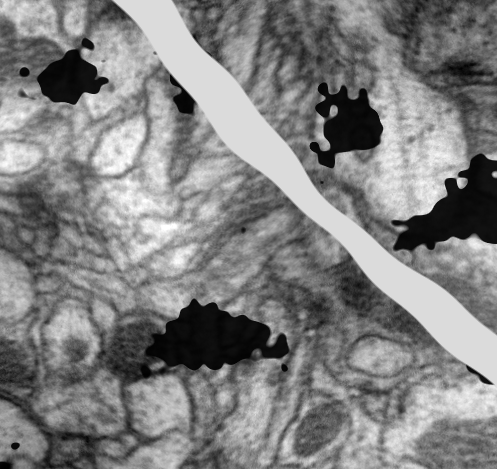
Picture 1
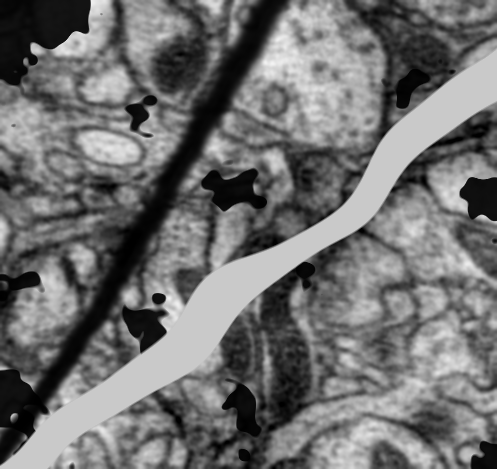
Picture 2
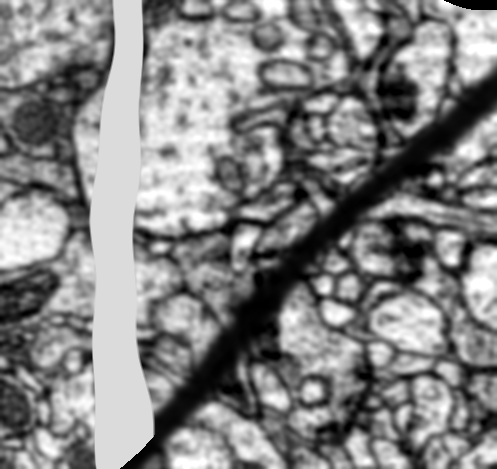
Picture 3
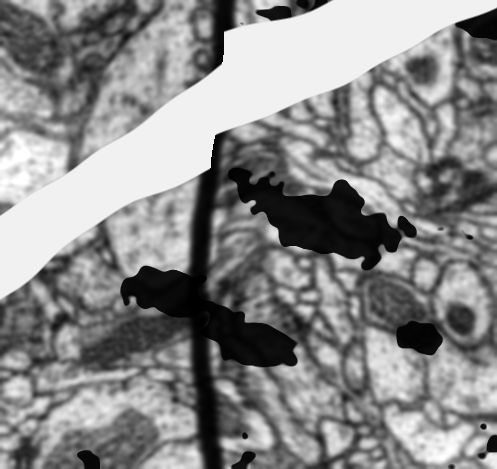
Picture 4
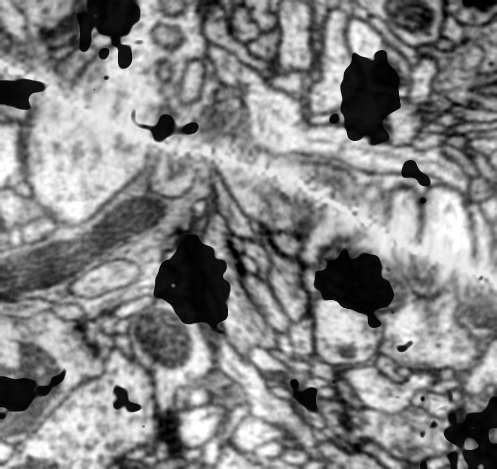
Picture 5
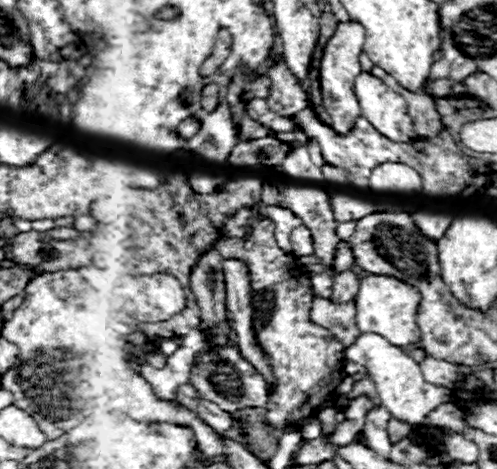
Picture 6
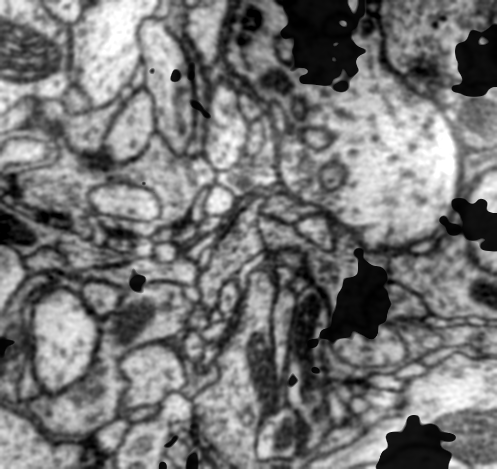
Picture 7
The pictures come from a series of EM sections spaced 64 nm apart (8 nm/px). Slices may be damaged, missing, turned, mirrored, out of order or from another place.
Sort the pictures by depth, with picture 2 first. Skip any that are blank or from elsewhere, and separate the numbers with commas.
2, 3, 7, 6, 1, 4, 5

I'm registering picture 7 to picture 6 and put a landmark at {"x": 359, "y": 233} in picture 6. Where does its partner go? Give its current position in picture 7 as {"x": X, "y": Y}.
{"x": 179, "y": 299}

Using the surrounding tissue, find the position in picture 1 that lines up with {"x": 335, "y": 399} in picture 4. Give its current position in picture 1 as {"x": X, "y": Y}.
{"x": 230, "y": 425}

